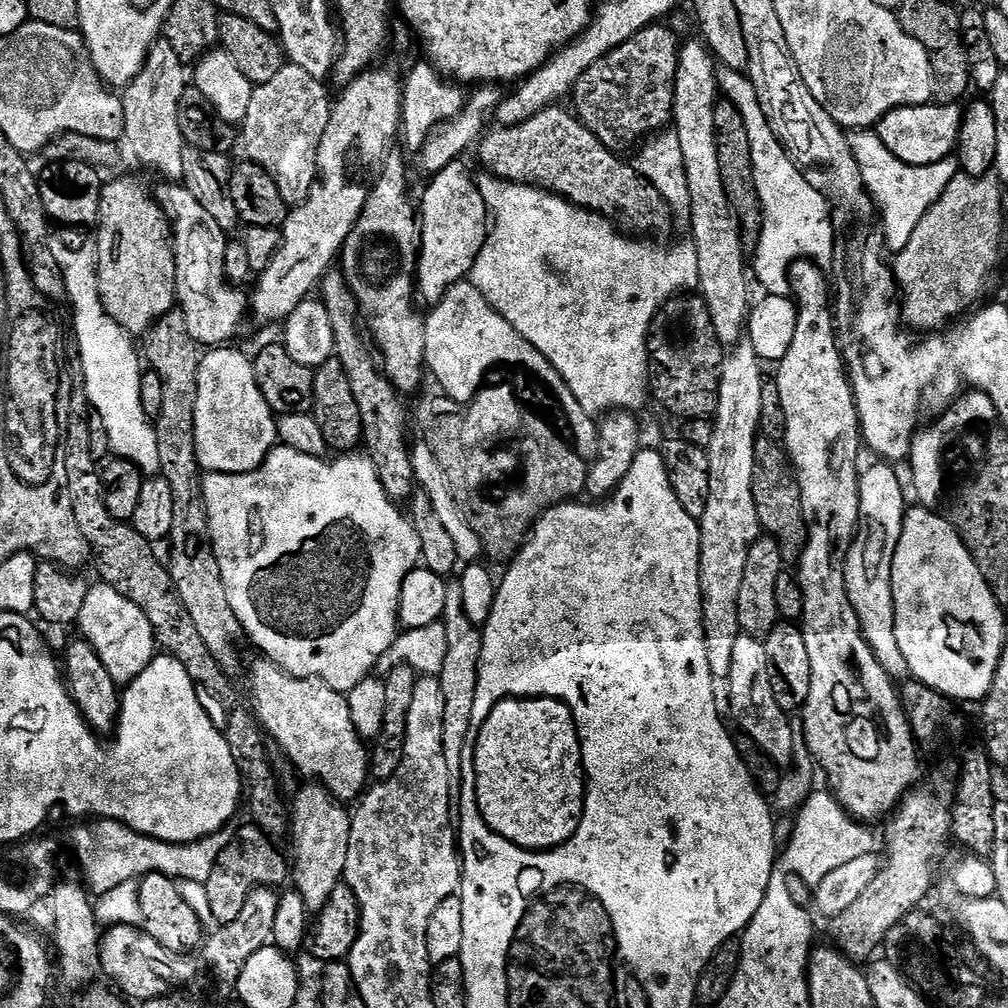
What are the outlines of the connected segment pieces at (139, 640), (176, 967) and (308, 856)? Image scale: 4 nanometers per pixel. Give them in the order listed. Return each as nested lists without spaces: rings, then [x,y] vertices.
[[[103,582],[93,583],[89,587],[78,621],[79,628],[83,639],[88,640],[94,650],[98,650],[98,658],[102,658],[106,670],[110,670],[110,678],[114,678],[114,682],[121,686],[131,684],[158,655],[155,632],[146,614],[130,599]]]
[[[118,924],[109,927],[100,938],[100,972],[103,975],[108,975],[113,980],[111,983],[132,1002],[135,1000],[143,1002],[159,996],[170,996],[187,989],[184,987],[196,976],[195,959],[197,960],[197,957],[192,954],[166,950],[166,946],[154,942],[154,938],[150,938],[139,927],[130,924]]]
[[[308,782],[296,792],[296,802],[290,810],[290,836],[296,839],[294,860],[294,890],[302,898],[309,913],[319,914],[330,902],[330,896],[344,879],[346,850],[350,850],[352,812],[337,800],[323,784]]]

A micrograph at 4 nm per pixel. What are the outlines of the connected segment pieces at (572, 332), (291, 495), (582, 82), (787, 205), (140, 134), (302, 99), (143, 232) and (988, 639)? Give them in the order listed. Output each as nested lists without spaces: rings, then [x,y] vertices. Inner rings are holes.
[[[484,174],[481,177],[478,183],[482,198],[485,199],[485,206],[490,213],[490,231],[488,241],[482,246],[477,262],[472,268],[471,282],[485,296],[486,302],[494,311],[508,320],[511,326],[514,326],[517,332],[526,338],[527,342],[533,343],[549,359],[551,366],[554,366],[558,374],[565,379],[574,398],[578,398],[582,410],[586,410],[589,416],[596,418],[600,416],[599,412],[608,414],[613,410],[637,410],[636,408],[642,407],[644,399],[650,396],[648,333],[652,331],[652,320],[655,319],[664,301],[672,299],[677,294],[699,289],[700,286],[695,243],[672,244],[669,248],[663,248],[662,245],[655,244],[655,239],[652,238],[629,238],[605,216],[579,208],[578,205],[563,200],[561,196],[556,196],[553,192],[545,192],[544,189],[534,188],[530,184],[515,184],[509,180],[499,180],[497,176],[491,174]]]
[[[277,446],[266,459],[261,468],[256,468],[252,472],[246,474],[222,474],[221,472],[204,472],[204,497],[206,498],[206,510],[208,511],[208,525],[212,527],[212,550],[218,558],[218,566],[222,566],[222,582],[226,582],[226,594],[230,598],[230,606],[234,610],[234,614],[238,618],[241,629],[249,636],[258,647],[261,648],[263,655],[269,660],[273,660],[276,665],[284,671],[289,672],[292,676],[319,676],[320,679],[329,682],[335,682],[339,691],[345,694],[351,694],[356,691],[358,682],[369,679],[373,675],[374,669],[379,665],[382,654],[386,654],[386,650],[390,650],[390,646],[395,642],[398,635],[398,625],[400,622],[400,597],[405,595],[404,579],[412,572],[415,564],[421,563],[420,559],[420,539],[414,530],[411,519],[406,518],[399,512],[397,505],[388,496],[386,490],[382,486],[382,482],[378,478],[378,474],[374,470],[374,462],[368,459],[367,455],[360,454],[340,454],[337,460],[333,458],[325,458],[322,456],[311,456],[310,454],[302,454],[293,448],[285,448]]]
[[[664,22],[651,24],[649,28],[643,28],[634,38],[622,42],[606,58],[598,58],[582,78],[574,86],[570,97],[571,107],[577,120],[581,120],[593,134],[601,140],[608,148],[621,150],[627,144],[639,145],[649,139],[653,134],[669,127],[672,119],[672,107],[674,106],[674,90],[676,89],[676,78],[674,70],[680,61],[681,47],[676,46],[676,36],[667,28]],[[608,68],[656,68],[660,76],[668,76],[665,80],[608,80]]]
[[[721,67],[718,72],[718,88],[723,99],[729,100],[738,108],[738,114],[746,122],[746,130],[750,133],[750,150],[754,154],[754,178],[758,186],[758,198],[764,211],[764,229],[760,235],[760,244],[754,250],[756,256],[756,268],[754,264],[754,276],[760,279],[763,290],[769,296],[788,296],[790,292],[789,273],[797,260],[810,260],[814,264],[828,266],[832,255],[837,255],[836,229],[832,227],[832,213],[827,198],[804,176],[803,171],[796,167],[791,156],[784,151],[783,144],[777,140],[776,135],[768,129],[764,121],[762,106],[758,102],[758,94],[754,90],[752,81],[743,72],[735,72],[729,68]]]
[[[159,39],[148,52],[146,62],[132,83],[123,89],[124,134],[132,152],[148,168],[161,172],[164,178],[176,182],[184,175],[184,135],[178,126],[178,106],[182,94],[190,86],[190,72],[174,54],[174,46],[166,39]]]
[[[285,63],[282,70],[278,70],[275,78],[270,78],[270,82],[265,84],[257,84],[253,87],[252,97],[250,98],[250,107],[246,110],[246,118],[242,125],[242,148],[244,144],[244,152],[249,161],[258,166],[262,166],[266,170],[266,174],[270,174],[270,178],[274,178],[274,182],[278,186],[278,194],[282,194],[285,204],[295,206],[303,203],[310,194],[311,187],[314,186],[316,178],[316,163],[318,162],[318,142],[322,142],[322,134],[326,130],[326,122],[330,122],[330,114],[332,113],[333,101],[328,100],[328,92],[326,89],[325,81],[318,78],[310,78],[310,74],[306,74],[306,70],[302,70],[294,63]]]
[[[128,176],[125,180],[112,180],[103,185],[100,189],[100,218],[96,232],[96,245],[94,251],[96,253],[96,280],[100,284],[100,297],[102,298],[102,306],[106,310],[106,314],[110,314],[110,318],[114,318],[114,322],[118,322],[120,326],[126,329],[133,337],[143,337],[151,332],[166,313],[173,311],[177,307],[176,298],[176,249],[172,246],[172,225],[167,216],[164,214],[163,208],[156,203],[156,197],[151,191],[147,192],[134,177]]]
[[[909,507],[904,513],[902,534],[890,569],[892,597],[894,598],[894,634],[898,634],[898,650],[902,650],[902,658],[906,658],[909,673],[919,680],[921,684],[930,686],[936,692],[941,692],[942,695],[953,702],[961,702],[960,700],[983,702],[988,697],[990,682],[994,682],[994,670],[998,670],[998,658],[1002,654],[1002,646],[1006,642],[1004,616],[1000,613],[1003,612],[1002,605],[997,602],[995,594],[992,593],[990,586],[982,578],[970,550],[965,546],[964,539],[962,539],[959,532],[956,531],[953,521],[951,519],[943,520],[939,516],[941,513],[931,508],[915,507]]]

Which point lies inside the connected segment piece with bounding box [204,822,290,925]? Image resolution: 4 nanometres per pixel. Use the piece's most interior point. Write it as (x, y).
(251, 861)

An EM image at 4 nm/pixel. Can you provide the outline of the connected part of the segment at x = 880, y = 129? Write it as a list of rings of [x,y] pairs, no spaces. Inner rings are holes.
[[[915,104],[909,108],[890,110],[890,114],[875,125],[874,131],[880,137],[882,146],[886,146],[894,158],[910,166],[930,166],[949,159],[955,153],[963,117],[964,108],[960,104]]]

